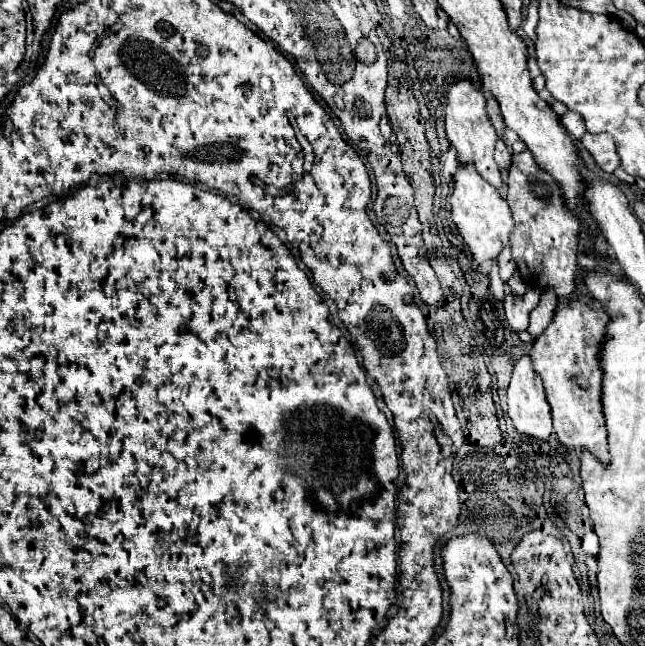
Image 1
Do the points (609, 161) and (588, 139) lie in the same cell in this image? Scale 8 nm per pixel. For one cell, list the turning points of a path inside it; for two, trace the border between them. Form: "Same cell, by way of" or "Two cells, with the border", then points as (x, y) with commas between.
Same cell, by way of (597, 150)

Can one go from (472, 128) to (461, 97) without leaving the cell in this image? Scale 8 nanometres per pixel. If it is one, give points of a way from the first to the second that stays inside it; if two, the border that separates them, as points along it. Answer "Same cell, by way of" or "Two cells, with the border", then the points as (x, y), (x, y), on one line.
Same cell, by way of (469, 127)

